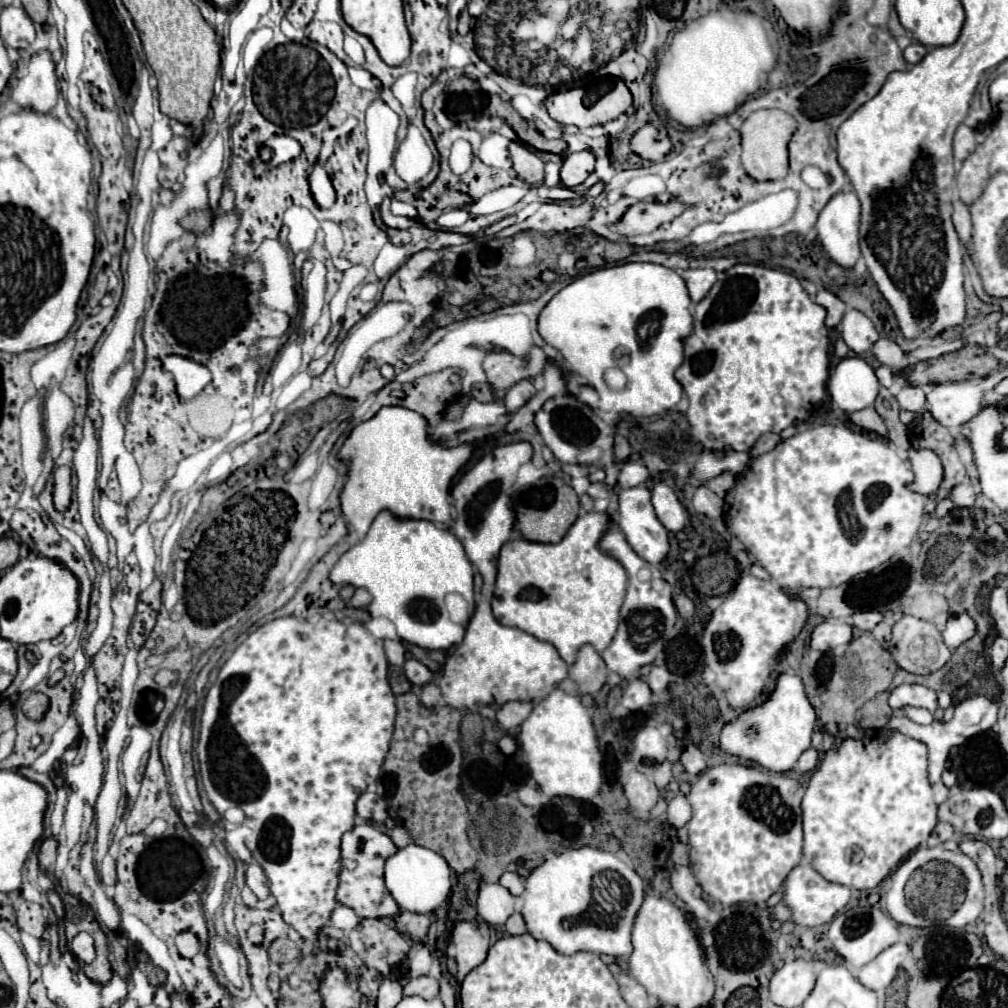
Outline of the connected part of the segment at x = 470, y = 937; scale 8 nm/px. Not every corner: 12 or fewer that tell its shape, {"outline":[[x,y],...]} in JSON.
{"outline":[[479,922],[451,930],[457,984],[487,958],[489,932]]}

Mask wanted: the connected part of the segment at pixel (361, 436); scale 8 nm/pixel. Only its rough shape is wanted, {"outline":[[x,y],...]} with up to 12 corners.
{"outline":[[383,406],[337,458],[347,528],[381,510],[447,524],[449,484],[477,442],[443,446]]}

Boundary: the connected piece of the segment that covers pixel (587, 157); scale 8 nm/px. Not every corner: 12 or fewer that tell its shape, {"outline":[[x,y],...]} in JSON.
{"outline":[[591,152],[569,154],[561,168],[563,186],[579,186],[593,172]]}

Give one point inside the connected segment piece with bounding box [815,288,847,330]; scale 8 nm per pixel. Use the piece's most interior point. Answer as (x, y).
(835, 308)

